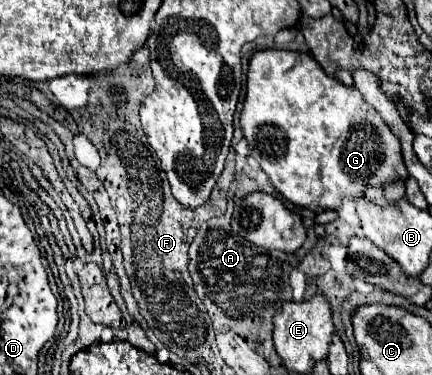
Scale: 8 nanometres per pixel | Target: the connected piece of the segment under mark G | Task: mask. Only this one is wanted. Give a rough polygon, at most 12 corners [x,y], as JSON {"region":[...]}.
{"region":[[259,50],[251,156],[303,208],[405,182],[401,142],[303,52]]}

